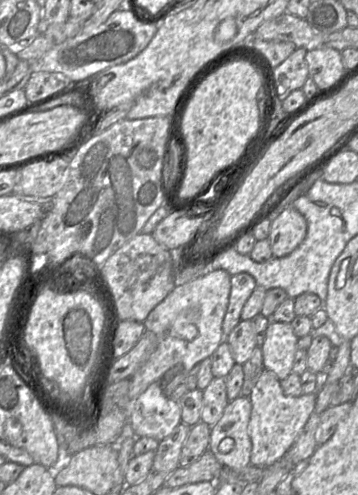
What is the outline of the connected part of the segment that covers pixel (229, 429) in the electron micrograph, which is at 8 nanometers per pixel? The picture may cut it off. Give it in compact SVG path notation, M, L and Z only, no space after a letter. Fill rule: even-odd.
M249 397L229 401L221 419L211 427L209 449L225 469L242 470L251 464L252 441Z

